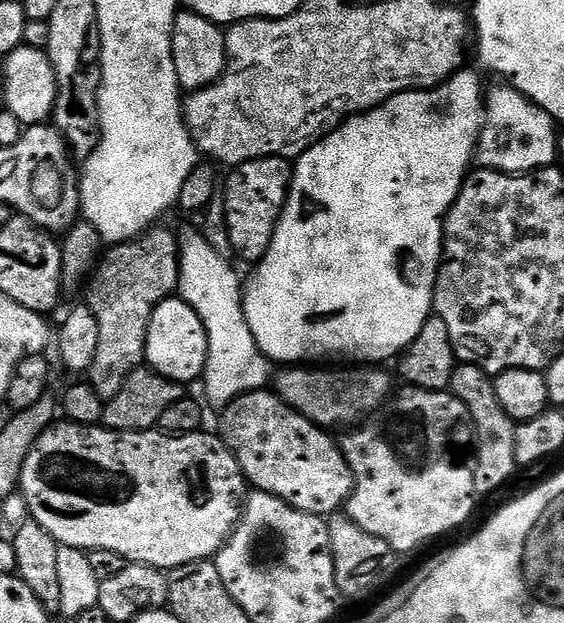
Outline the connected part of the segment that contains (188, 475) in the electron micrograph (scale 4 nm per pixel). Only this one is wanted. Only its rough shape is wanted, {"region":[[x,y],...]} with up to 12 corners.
{"region":[[52,424],[27,513],[161,571],[214,559],[249,483],[214,433]]}

